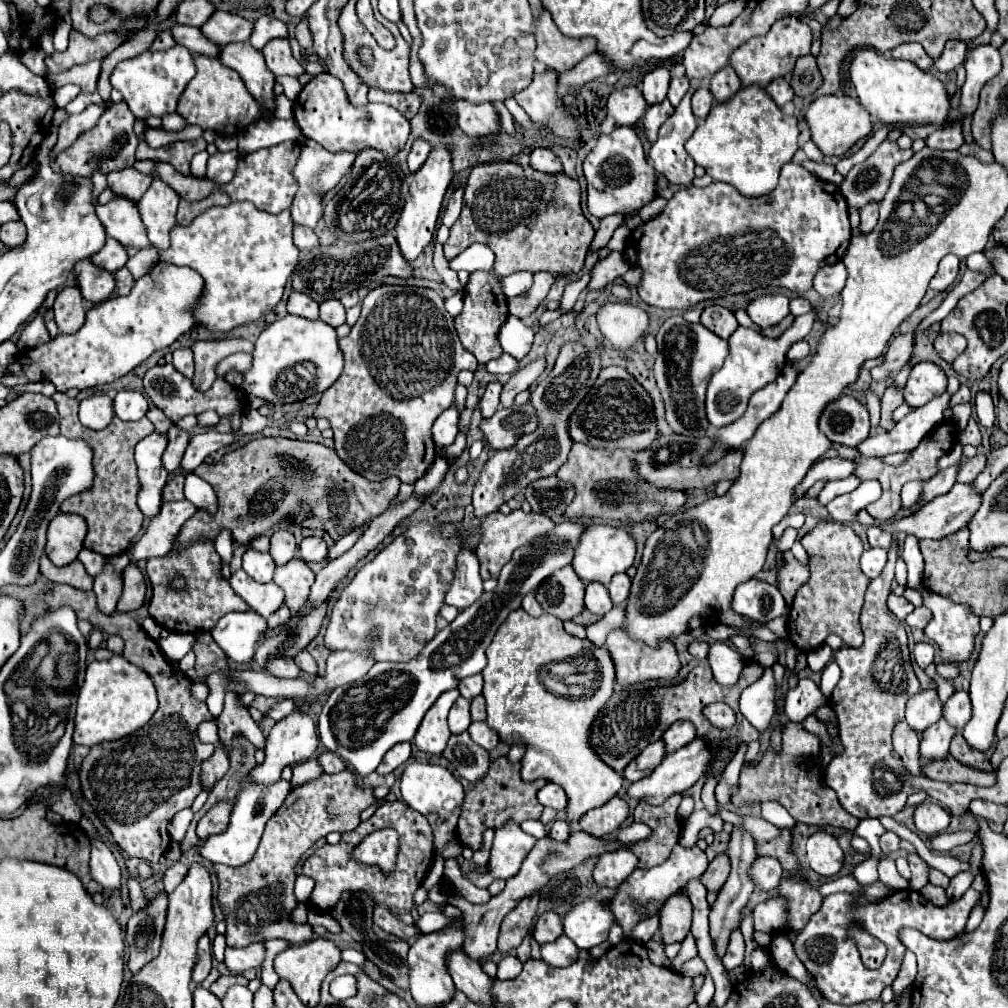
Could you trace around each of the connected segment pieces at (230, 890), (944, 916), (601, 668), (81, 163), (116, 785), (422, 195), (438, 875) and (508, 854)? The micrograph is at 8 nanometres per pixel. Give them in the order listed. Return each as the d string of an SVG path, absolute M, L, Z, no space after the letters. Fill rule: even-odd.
M344 770L340 774L322 774L302 786L296 786L286 796L284 804L268 820L260 846L254 858L240 868L214 864L218 876L218 904L226 922L226 942L232 948L244 948L252 942L266 942L272 938L296 938L302 928L290 920L292 910L298 906L294 896L296 864L302 854L320 838L330 832L350 832L360 824L360 812L376 802L374 788L356 780L354 772ZM278 876L282 878L278 886Z
M970 888L960 900L948 902L948 906L944 908L934 906L930 900L926 900L920 892L914 892L914 890L892 892L882 902L876 902L876 904L858 904L858 898L848 892L832 894L824 898L820 912L816 912L810 924L800 932L800 936L796 938L794 950L802 960L802 964L818 980L818 988L822 990L822 996L826 996L826 1000L836 1004L860 1004L864 1000L878 1000L882 990L890 986L892 980L896 978L896 972L900 970L900 960L904 958L904 952L906 952L896 932L900 928L913 927L936 940L950 940L952 936L964 930L968 916L972 908L978 904L978 900L980 900L980 892L976 892L974 888ZM852 924L860 924L860 928L864 928L868 934L886 942L888 954L880 968L876 970L864 968L858 954L858 946L848 934L848 926Z
M522 608L516 612L510 612L508 620L498 628L492 644L486 648L488 666L482 670L484 676L484 698L486 698L486 710L488 710L488 726L494 728L500 734L500 740L508 744L526 744L526 754L522 758L522 780L532 782L536 778L546 778L550 782L560 784L568 792L568 822L580 820L588 810L598 808L606 804L610 798L618 794L618 790L624 784L624 778L612 768L606 768L606 764L592 752L588 744L588 728L592 724L592 716L596 716L596 710L600 710L608 696L612 696L614 690L614 668L612 660L608 656L606 648L594 648L590 640L578 640L564 632L562 622L556 620L550 614L542 614L540 618L528 616ZM550 662L570 662L578 668L578 674L574 678L564 678L562 682L566 686L572 686L570 694L554 694L546 688L540 670Z
M120 100L116 104L110 102L108 108L104 110L104 114L100 116L100 120L96 122L96 128L80 134L72 146L62 150L54 158L54 164L60 168L62 174L72 174L72 176L80 176L80 178L90 178L94 170L100 170L102 174L110 174L114 170L130 168L136 160L134 152L138 146L138 138L132 130L134 120L136 118L132 116L132 112L124 100Z
M46 580L42 588L38 582L34 588L30 586L30 590L34 590L34 594L28 596L40 600L44 610L70 606L78 618L88 618L104 634L120 636L126 642L126 660L148 672L148 676L154 680L160 700L156 714L132 736L92 746L78 770L78 778L86 802L92 806L100 822L110 830L120 850L128 858L140 858L156 864L170 846L170 836L166 832L168 820L178 810L190 808L194 798L204 790L200 782L200 764L212 756L214 746L200 742L196 730L202 722L212 720L212 714L208 712L206 702L200 702L192 696L192 680L182 670L174 666L170 668L170 662L160 652L158 644L130 614L102 614L96 606L94 592L82 592L66 584L52 584Z
M440 146L434 148L428 156L428 160L424 162L424 166L420 168L420 172L414 174L414 180L410 184L410 196L402 208L402 214L398 218L396 224L396 240L400 246L402 256L412 262L418 258L418 254L432 242L434 238L434 230L436 230L436 220L440 214L440 206L442 206L442 198L446 194L446 188L452 180L452 158L448 148Z
M412 762L404 768L402 776L400 776L400 792L402 792L402 800L416 812L420 812L428 824L434 830L434 844L436 844L436 858L434 864L424 880L424 888L430 890L434 888L438 882L442 882L442 874L444 874L444 860L440 856L440 848L444 848L444 844L448 840L454 838L456 832L456 822L462 810L462 802L464 802L464 788L462 784L452 776L450 770L446 770L444 766L436 766L436 764L420 764L420 762Z
M510 820L494 830L494 842L490 850L490 872L486 869L481 873L473 870L462 875L479 888L488 888L492 880L508 880L520 870L522 860L528 856L534 844L536 838L526 834L520 824Z

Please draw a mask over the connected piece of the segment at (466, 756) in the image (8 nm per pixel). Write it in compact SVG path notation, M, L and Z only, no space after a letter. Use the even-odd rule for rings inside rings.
M468 732L450 736L442 756L468 782L476 782L480 780L480 776L484 776L484 772L488 772L488 752L480 748L476 742L472 742Z

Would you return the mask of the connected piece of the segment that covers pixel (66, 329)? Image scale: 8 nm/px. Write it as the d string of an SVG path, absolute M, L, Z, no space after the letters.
M76 286L58 292L54 302L54 316L60 332L76 334L84 324L84 314L86 310L82 304L82 294Z

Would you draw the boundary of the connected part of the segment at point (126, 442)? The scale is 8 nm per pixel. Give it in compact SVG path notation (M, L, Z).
M118 418L112 420L112 424L106 426L106 430L84 430L82 440L88 440L94 448L94 472L96 480L94 486L88 492L82 492L80 496L74 496L72 500L64 502L60 506L62 512L78 514L88 524L88 536L84 540L84 548L104 554L106 558L124 554L130 546L136 534L142 528L144 516L136 504L136 496L140 490L138 474L136 474L136 462L134 462L134 446L148 436L154 430L154 424L148 420L138 422L122 422Z

